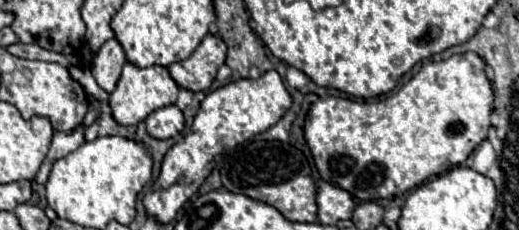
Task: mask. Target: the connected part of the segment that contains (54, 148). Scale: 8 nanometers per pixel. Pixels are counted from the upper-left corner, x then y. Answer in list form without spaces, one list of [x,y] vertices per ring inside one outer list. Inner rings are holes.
[[[76,126],[70,134],[66,132],[54,132],[54,138],[52,138],[52,144],[50,144],[50,150],[48,150],[48,156],[36,176],[36,182],[38,184],[46,184],[48,180],[48,174],[50,174],[50,168],[56,160],[64,158],[66,154],[74,152],[78,146],[84,144],[84,126]]]

